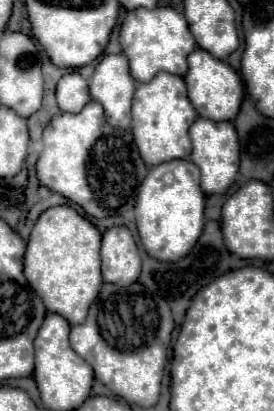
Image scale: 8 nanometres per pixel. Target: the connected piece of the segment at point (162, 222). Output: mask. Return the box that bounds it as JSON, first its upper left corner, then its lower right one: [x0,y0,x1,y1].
[136,160,204,262]

